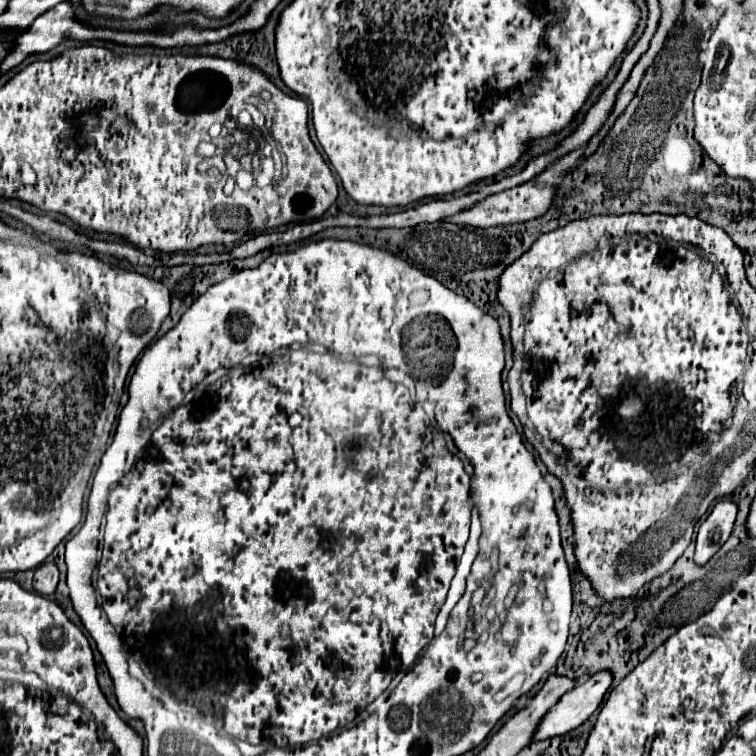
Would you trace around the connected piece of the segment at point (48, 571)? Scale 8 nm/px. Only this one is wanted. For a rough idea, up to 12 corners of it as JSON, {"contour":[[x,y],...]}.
{"contour":[[53,563],[37,567],[33,589],[51,595],[59,583],[59,571]]}

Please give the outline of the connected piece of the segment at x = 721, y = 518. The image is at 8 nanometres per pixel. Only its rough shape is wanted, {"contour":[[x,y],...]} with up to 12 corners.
{"contour":[[719,501],[697,533],[695,563],[729,539],[737,505]]}

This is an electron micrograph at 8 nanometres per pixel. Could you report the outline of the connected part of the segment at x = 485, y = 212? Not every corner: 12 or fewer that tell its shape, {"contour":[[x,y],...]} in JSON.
{"contour":[[591,139],[513,189],[443,221],[491,227],[541,217],[559,173],[589,157]]}

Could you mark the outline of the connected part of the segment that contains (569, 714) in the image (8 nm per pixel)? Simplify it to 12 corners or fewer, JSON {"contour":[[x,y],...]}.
{"contour":[[609,673],[577,683],[543,715],[533,741],[577,729],[595,713]]}

